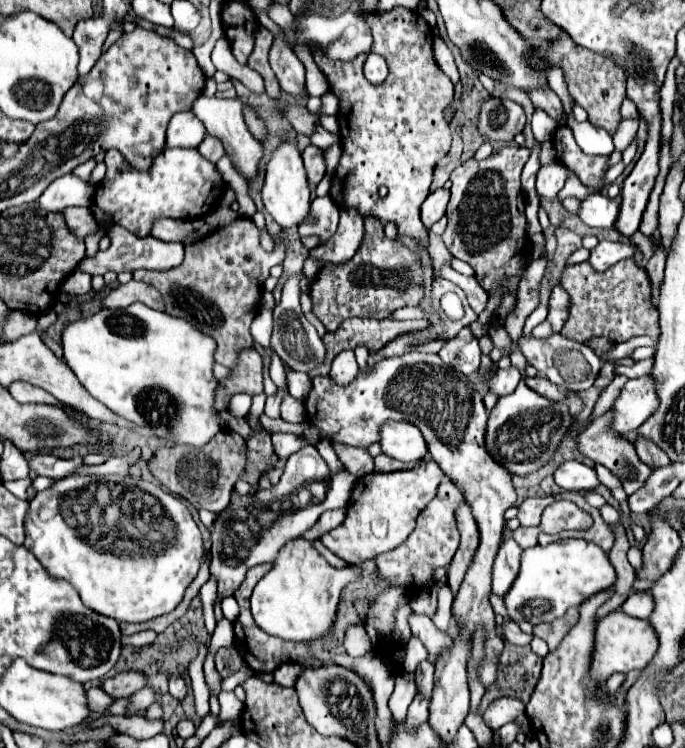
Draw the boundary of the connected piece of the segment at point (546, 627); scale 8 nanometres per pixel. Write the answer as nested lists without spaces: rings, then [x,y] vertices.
[[[570,608],[562,618],[554,620],[554,622],[548,622],[548,624],[536,624],[532,634],[542,638],[550,650],[556,650],[560,640],[570,632],[570,628],[576,626],[576,622],[580,620],[580,614],[576,608]]]

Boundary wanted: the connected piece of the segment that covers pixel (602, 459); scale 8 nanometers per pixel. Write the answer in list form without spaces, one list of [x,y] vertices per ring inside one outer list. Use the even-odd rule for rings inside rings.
[[[608,410],[606,414],[602,414],[602,416],[598,416],[598,418],[592,420],[592,424],[578,438],[578,450],[580,450],[582,456],[590,458],[592,462],[604,464],[610,472],[618,474],[618,480],[622,482],[624,492],[630,496],[636,490],[640,490],[640,486],[644,486],[644,482],[648,480],[648,474],[652,470],[644,462],[640,462],[640,458],[636,456],[634,444],[630,444],[626,438],[620,438],[618,434],[612,434],[612,430],[608,430],[608,418],[612,418],[612,410]]]

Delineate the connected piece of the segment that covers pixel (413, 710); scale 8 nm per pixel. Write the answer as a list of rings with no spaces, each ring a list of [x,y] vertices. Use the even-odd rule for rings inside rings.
[[[418,694],[414,698],[414,702],[408,708],[408,716],[406,716],[406,730],[414,732],[418,730],[420,724],[424,724],[428,720],[428,702]]]

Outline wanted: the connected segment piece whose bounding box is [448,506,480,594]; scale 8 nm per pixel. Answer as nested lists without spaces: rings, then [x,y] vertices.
[[[460,506],[456,512],[456,518],[458,518],[458,530],[460,530],[462,540],[460,540],[460,546],[448,566],[448,584],[454,594],[460,588],[460,582],[464,580],[464,574],[466,574],[468,566],[472,564],[472,558],[474,558],[478,544],[480,544],[480,532],[478,532],[476,520],[472,518],[470,508]]]

